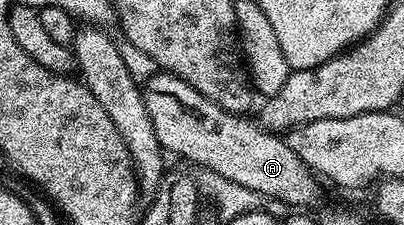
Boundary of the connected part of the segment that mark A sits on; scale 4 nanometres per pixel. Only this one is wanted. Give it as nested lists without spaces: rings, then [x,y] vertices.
[[[157,71],[152,77],[147,78],[142,90],[149,119],[153,121],[153,131],[157,131],[157,139],[168,154],[176,153],[187,161],[203,165],[199,167],[204,170],[221,175],[233,183],[241,183],[241,187],[249,187],[249,191],[269,195],[288,207],[318,203],[320,178],[311,172],[311,168],[300,159],[297,151],[287,146],[286,140],[280,134],[270,133],[250,116],[230,113],[217,107],[217,103],[205,99],[201,91],[189,87],[189,83],[171,73]]]

